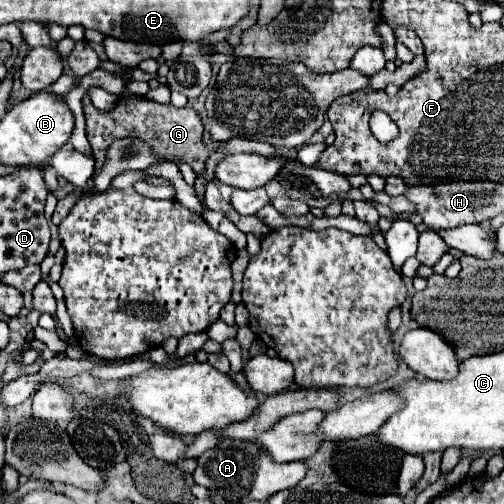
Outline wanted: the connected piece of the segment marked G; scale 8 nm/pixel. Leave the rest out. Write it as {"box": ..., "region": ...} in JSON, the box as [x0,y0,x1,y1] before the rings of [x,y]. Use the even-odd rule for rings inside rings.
{"box":[83,96,211,176],"region":[[[85,96],[83,110],[87,116],[87,138],[93,144],[95,152],[99,152],[99,148],[105,152],[105,148],[109,148],[109,144],[115,138],[131,136],[135,132],[135,136],[149,142],[154,152],[163,160],[173,160],[173,162],[185,160],[197,176],[205,172],[205,164],[207,164],[207,158],[211,156],[211,148],[203,144],[203,124],[201,124],[201,118],[195,114],[195,110],[187,106],[185,108],[175,108],[171,104],[163,106],[139,96],[121,96],[115,108],[109,112],[97,110],[89,100],[89,96]]]}

